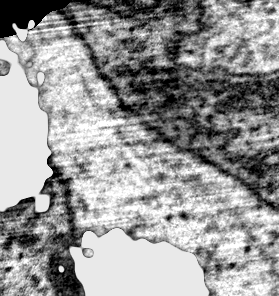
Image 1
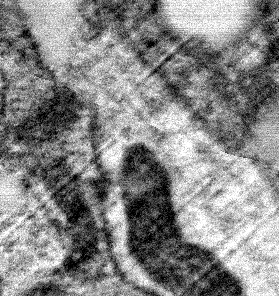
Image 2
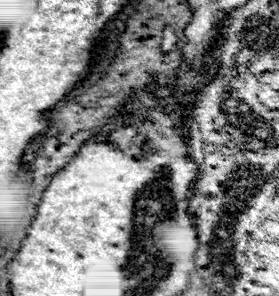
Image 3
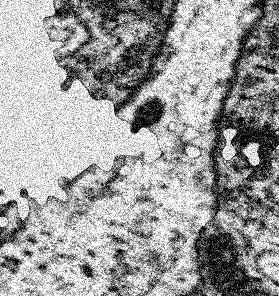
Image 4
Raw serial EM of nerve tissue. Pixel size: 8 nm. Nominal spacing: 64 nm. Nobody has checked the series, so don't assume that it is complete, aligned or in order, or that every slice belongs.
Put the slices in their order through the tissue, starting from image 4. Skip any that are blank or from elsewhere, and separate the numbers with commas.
4, 1, 2, 3

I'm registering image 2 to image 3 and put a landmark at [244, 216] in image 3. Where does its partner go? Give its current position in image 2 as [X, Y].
[57, 204]

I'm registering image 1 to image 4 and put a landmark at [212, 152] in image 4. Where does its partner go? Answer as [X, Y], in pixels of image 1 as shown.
[73, 196]

